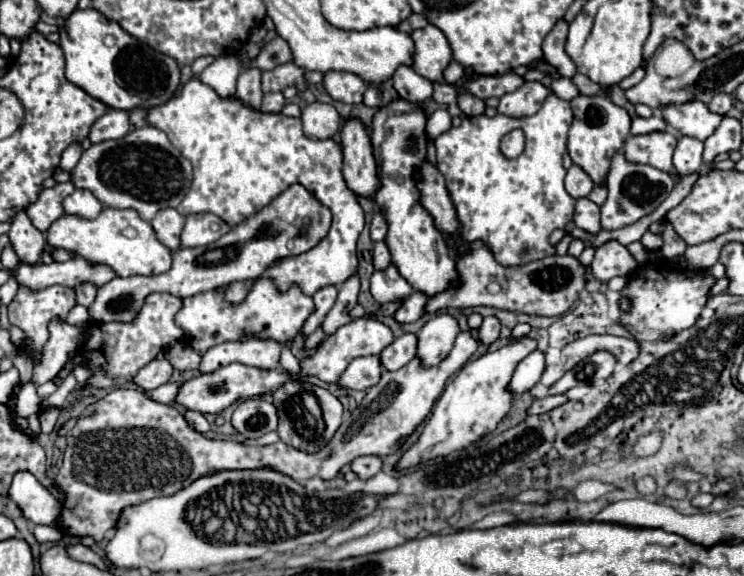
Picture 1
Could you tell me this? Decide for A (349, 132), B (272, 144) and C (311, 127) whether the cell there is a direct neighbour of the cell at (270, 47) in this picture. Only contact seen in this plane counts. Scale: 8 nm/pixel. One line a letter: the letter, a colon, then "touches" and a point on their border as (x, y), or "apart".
A: apart
B: apart
C: apart

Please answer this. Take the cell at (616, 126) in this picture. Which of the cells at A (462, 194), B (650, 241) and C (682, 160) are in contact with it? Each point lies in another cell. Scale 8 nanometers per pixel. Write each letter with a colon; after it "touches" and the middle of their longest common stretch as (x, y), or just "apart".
A: touches (569, 126)
B: apart
C: apart

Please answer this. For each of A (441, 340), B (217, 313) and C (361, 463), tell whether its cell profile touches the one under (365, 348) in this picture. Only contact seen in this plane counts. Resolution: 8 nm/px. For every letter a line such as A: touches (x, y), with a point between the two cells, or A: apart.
A: apart
B: touches (300, 368)
C: apart

